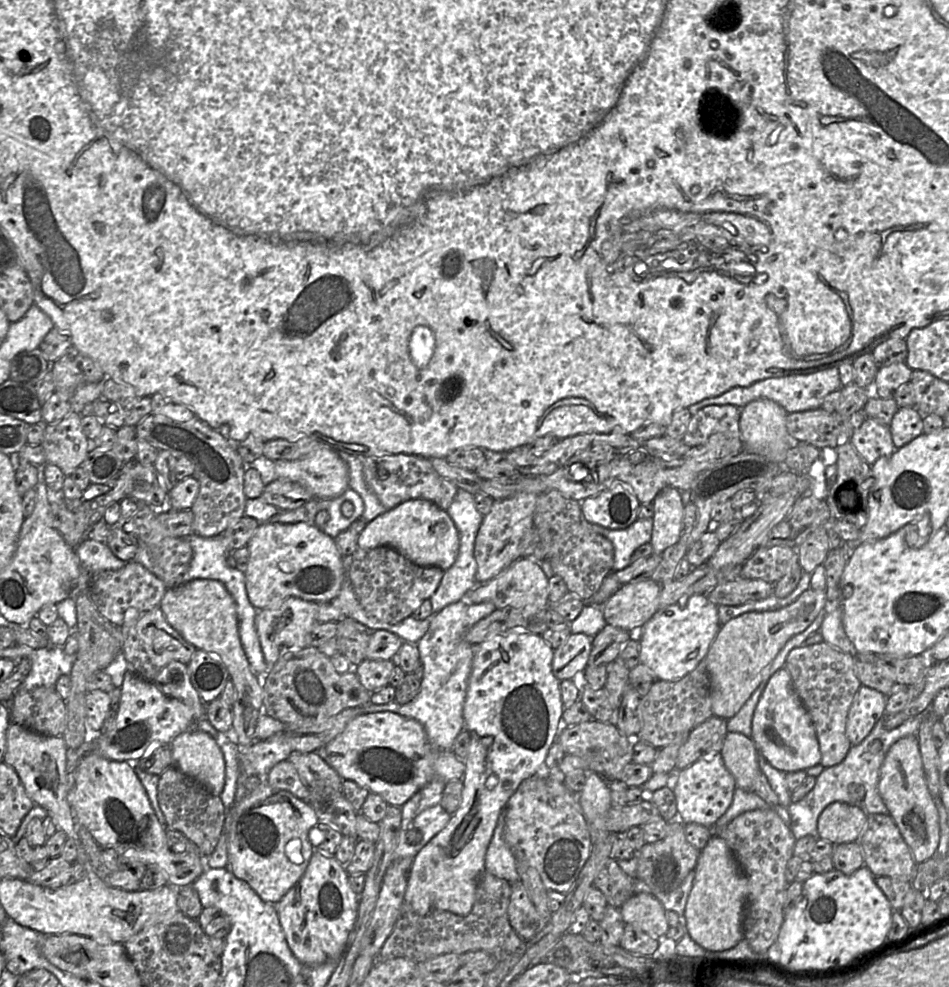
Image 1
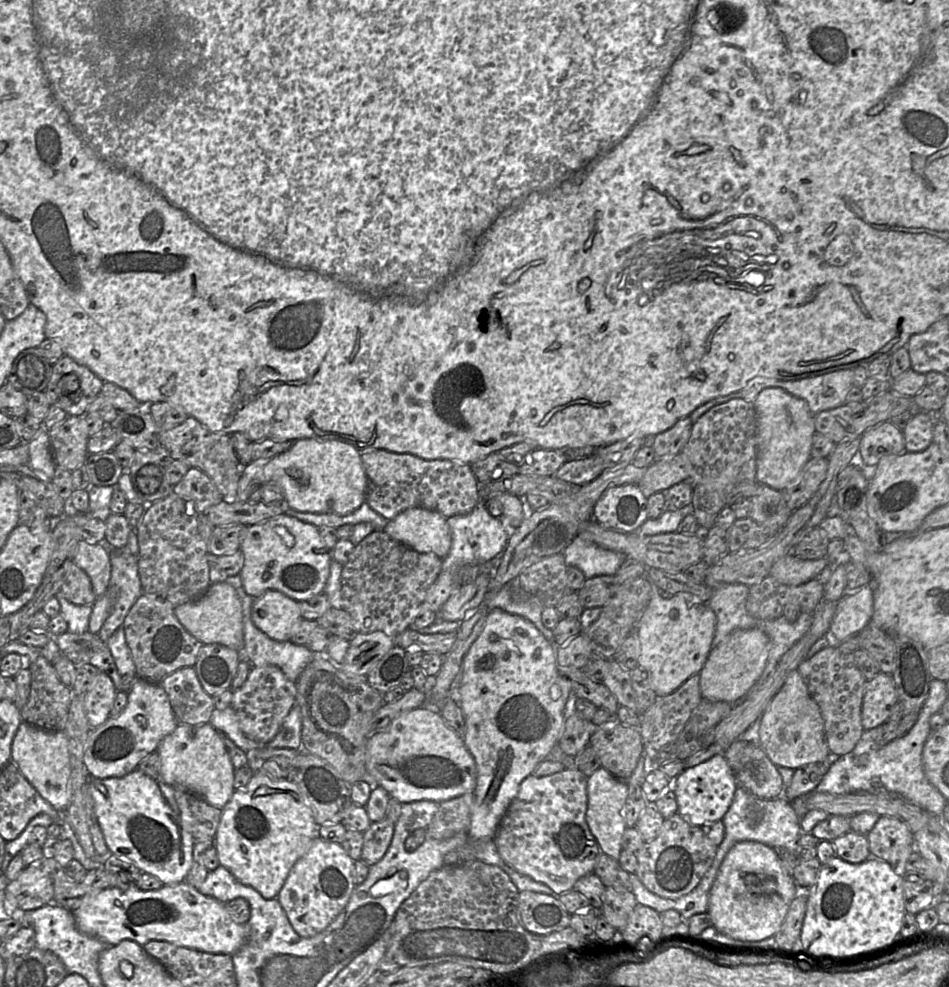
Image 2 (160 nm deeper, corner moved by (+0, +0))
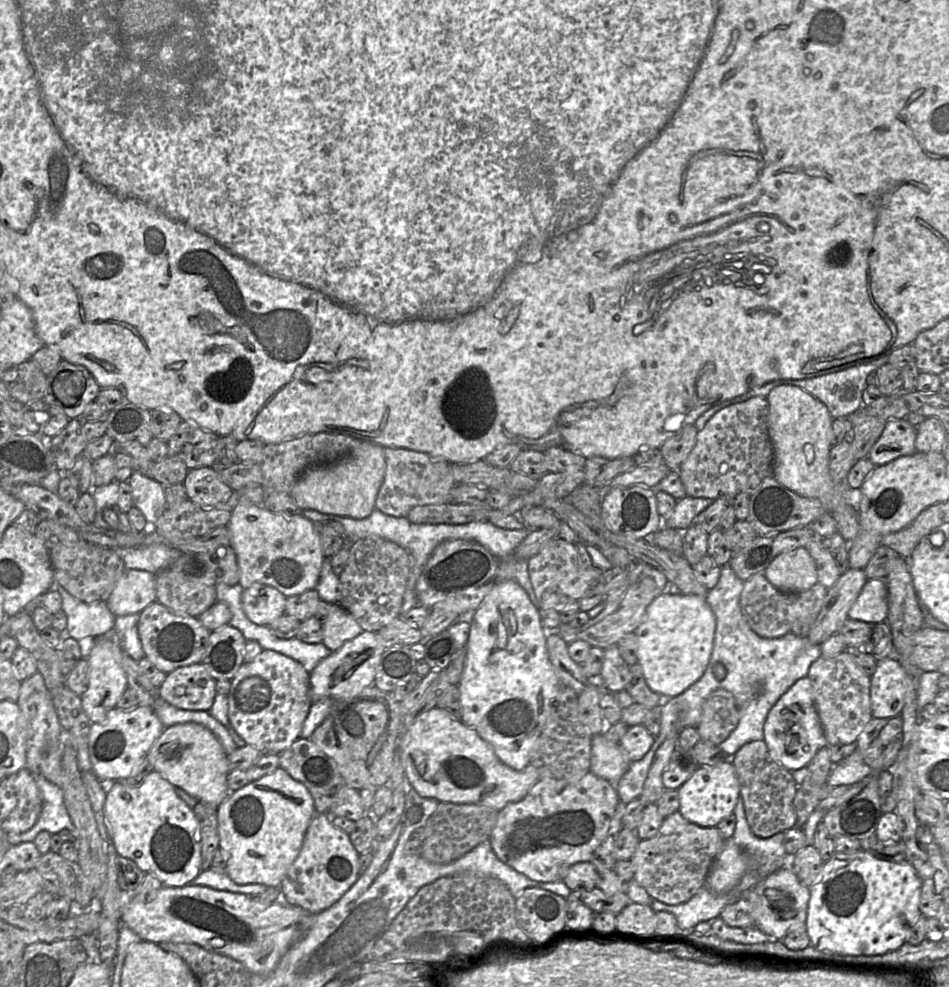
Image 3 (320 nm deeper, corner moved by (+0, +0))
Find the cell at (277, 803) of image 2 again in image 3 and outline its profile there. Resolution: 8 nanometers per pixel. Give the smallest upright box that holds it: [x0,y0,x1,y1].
[217,767,314,887]

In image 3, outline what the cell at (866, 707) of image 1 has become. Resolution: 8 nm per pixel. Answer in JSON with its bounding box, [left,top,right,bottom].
[871,659,914,719]

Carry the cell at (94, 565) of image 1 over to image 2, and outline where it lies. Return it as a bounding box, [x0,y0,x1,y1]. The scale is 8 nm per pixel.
[97,538,142,643]

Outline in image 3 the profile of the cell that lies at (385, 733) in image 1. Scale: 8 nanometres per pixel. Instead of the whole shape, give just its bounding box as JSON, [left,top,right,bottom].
[398,707,539,811]

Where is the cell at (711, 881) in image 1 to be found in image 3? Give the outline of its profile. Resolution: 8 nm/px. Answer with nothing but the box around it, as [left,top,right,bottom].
[742,868,810,940]

